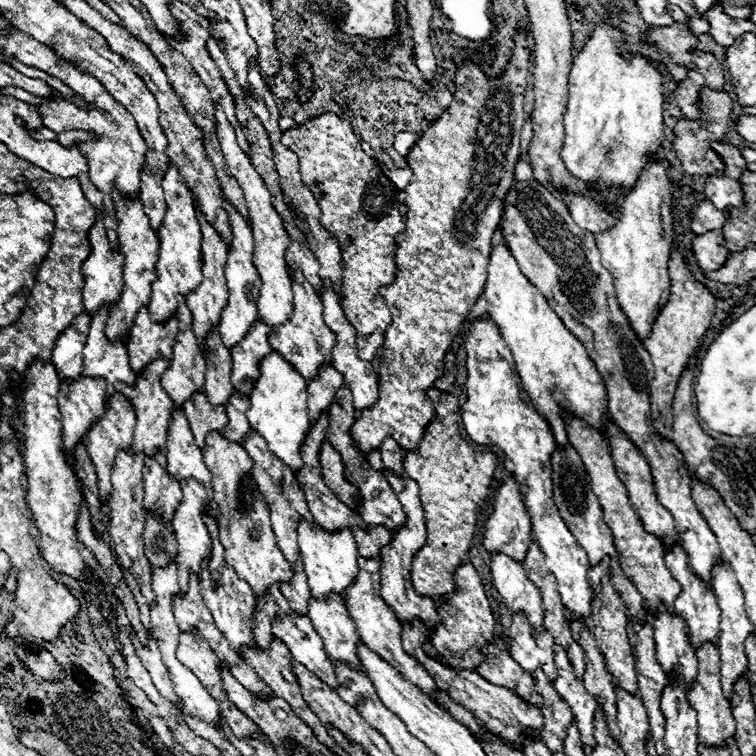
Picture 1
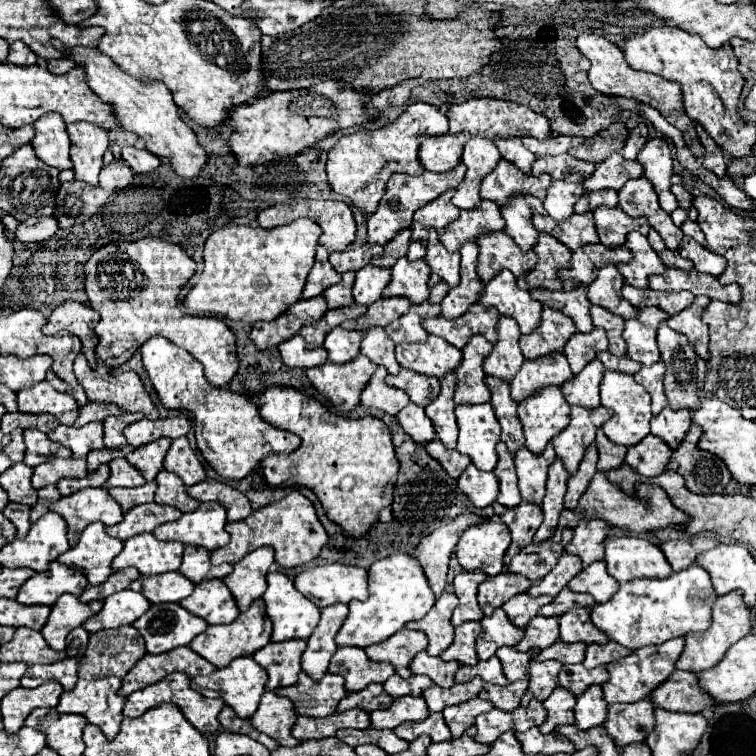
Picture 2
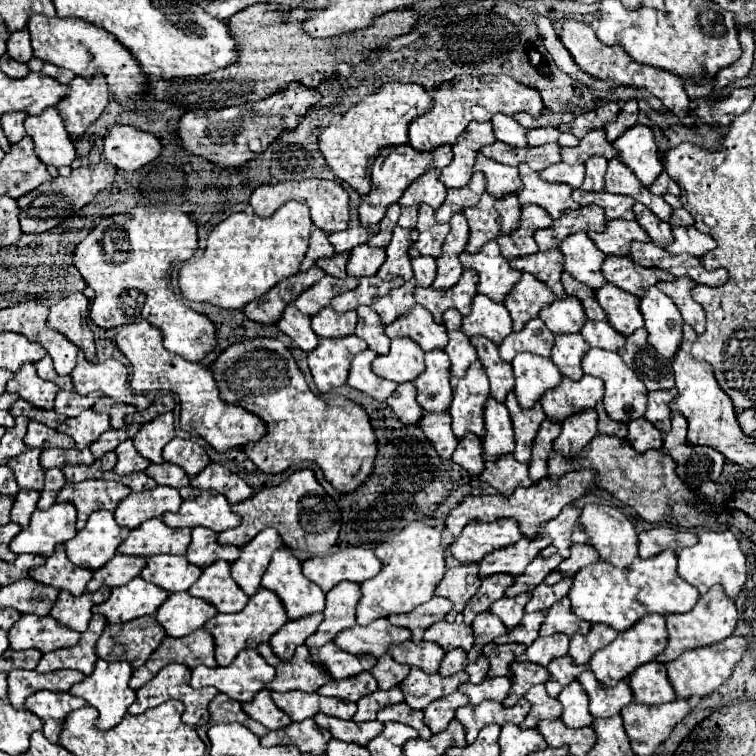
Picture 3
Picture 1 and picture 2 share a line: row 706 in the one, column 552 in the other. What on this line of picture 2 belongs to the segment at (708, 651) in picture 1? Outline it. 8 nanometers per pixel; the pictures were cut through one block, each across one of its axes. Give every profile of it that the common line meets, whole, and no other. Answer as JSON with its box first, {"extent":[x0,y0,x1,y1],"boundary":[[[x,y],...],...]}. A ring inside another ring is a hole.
{"extent":[540,688,576,734],"boundary":[[[556,688],[548,700],[544,700],[544,708],[548,712],[546,722],[540,726],[542,734],[550,734],[560,724],[574,724],[574,704],[576,698],[564,688]]]}

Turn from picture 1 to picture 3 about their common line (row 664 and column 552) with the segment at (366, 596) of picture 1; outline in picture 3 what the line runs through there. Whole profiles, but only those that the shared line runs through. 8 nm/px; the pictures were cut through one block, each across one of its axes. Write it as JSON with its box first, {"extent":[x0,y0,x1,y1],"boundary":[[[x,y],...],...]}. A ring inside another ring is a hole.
{"extent":[540,376,604,422],"boundary":[[[584,376],[578,382],[562,378],[560,386],[546,392],[540,400],[548,418],[564,422],[566,416],[574,416],[580,410],[594,408],[604,398],[604,382],[600,378]]]}

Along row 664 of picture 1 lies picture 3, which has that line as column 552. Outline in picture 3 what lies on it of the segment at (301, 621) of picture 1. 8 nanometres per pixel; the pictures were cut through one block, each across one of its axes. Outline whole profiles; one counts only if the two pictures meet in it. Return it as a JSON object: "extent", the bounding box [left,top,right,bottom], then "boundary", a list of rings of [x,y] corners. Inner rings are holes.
{"extent":[540,296,588,334],"boundary":[[[568,296],[566,300],[552,302],[550,306],[546,306],[540,312],[540,318],[548,326],[548,330],[554,332],[554,334],[580,332],[584,320],[588,320],[584,316],[584,308],[582,308],[580,300],[576,300],[574,296]]]}

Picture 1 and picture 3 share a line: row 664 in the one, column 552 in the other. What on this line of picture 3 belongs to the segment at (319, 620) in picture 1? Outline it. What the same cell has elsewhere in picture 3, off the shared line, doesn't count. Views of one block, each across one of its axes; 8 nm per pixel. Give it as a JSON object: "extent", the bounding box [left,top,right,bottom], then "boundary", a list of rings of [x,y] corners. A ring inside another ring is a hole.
{"extent":[552,334,590,380],"boundary":[[[564,334],[556,336],[554,348],[552,348],[552,362],[558,366],[562,376],[570,380],[580,380],[584,376],[582,372],[582,356],[588,352],[590,346],[580,334]]]}

